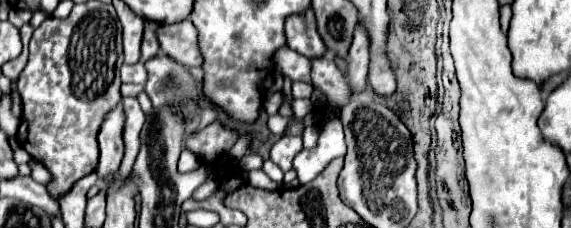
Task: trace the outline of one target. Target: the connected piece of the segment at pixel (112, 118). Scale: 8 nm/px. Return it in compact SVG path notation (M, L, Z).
M120 104L106 116L98 134L98 144L100 144L100 162L96 168L98 182L104 182L108 176L112 176L122 162L122 154L124 154L122 126L124 126L124 112Z

